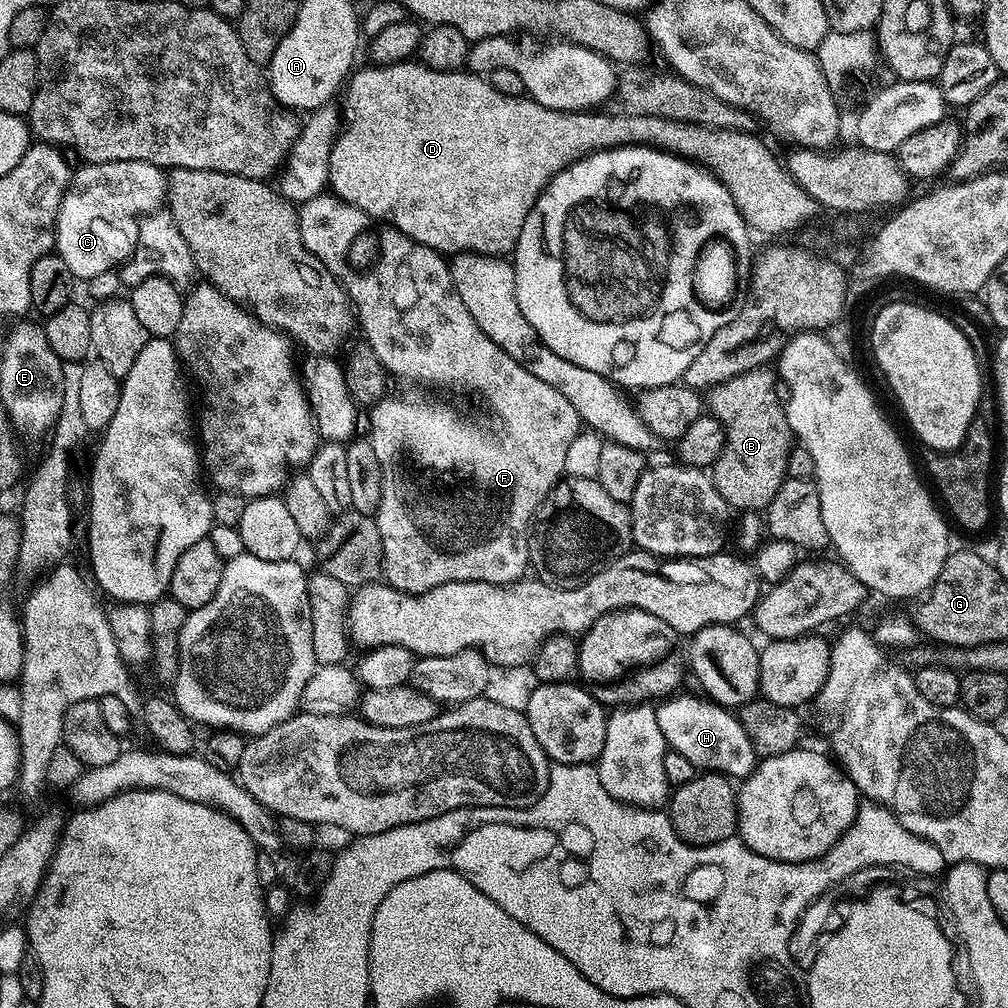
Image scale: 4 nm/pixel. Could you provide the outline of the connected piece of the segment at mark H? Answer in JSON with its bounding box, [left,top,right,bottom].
[654,695,758,778]

